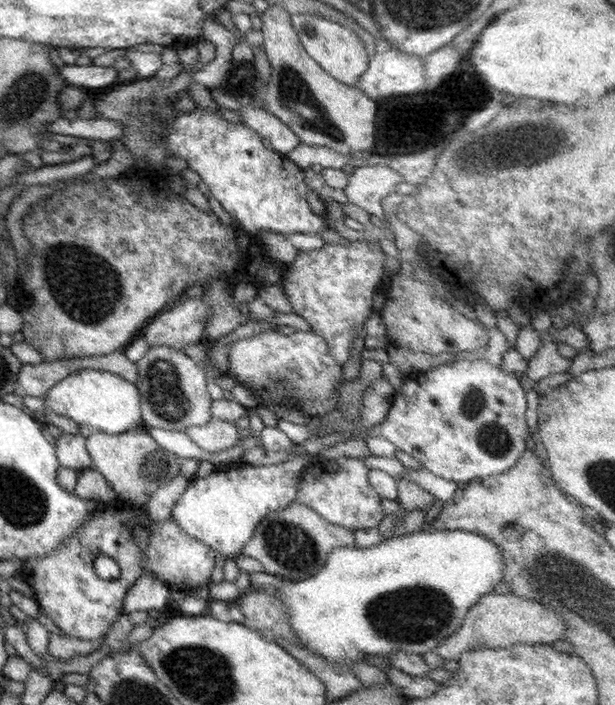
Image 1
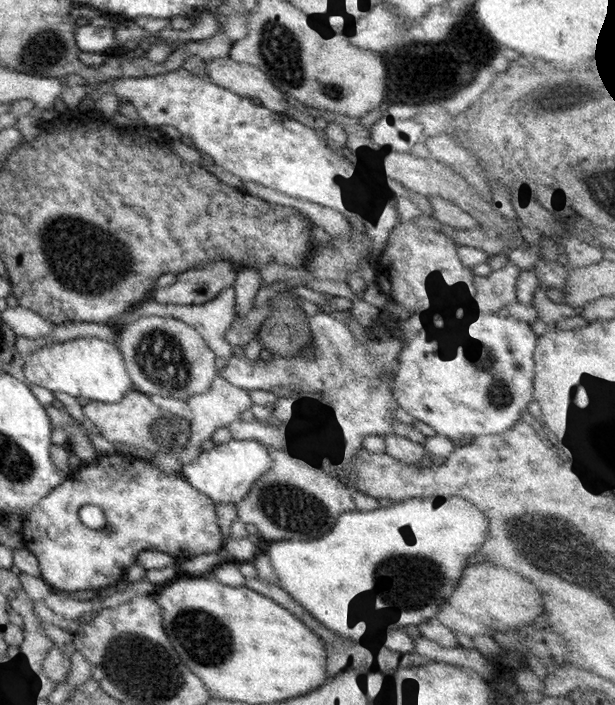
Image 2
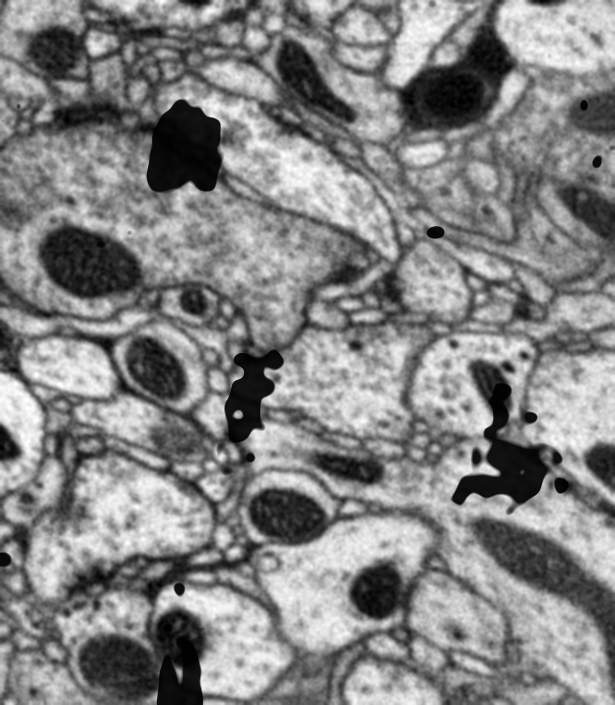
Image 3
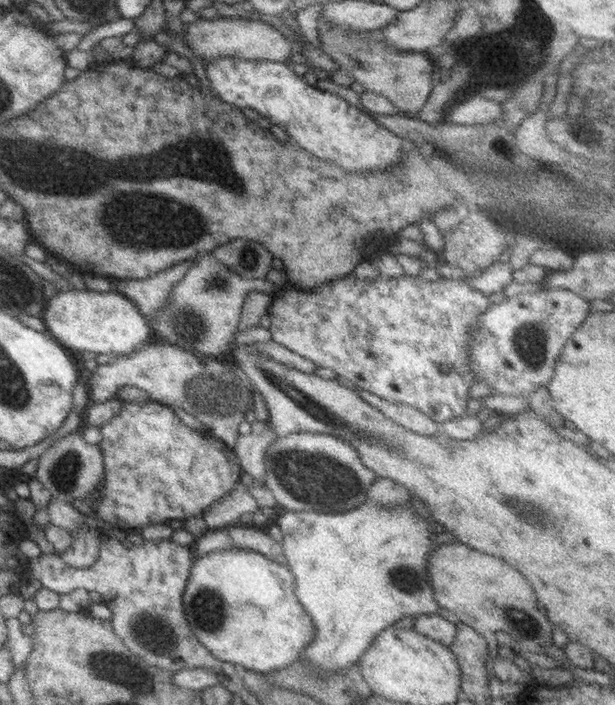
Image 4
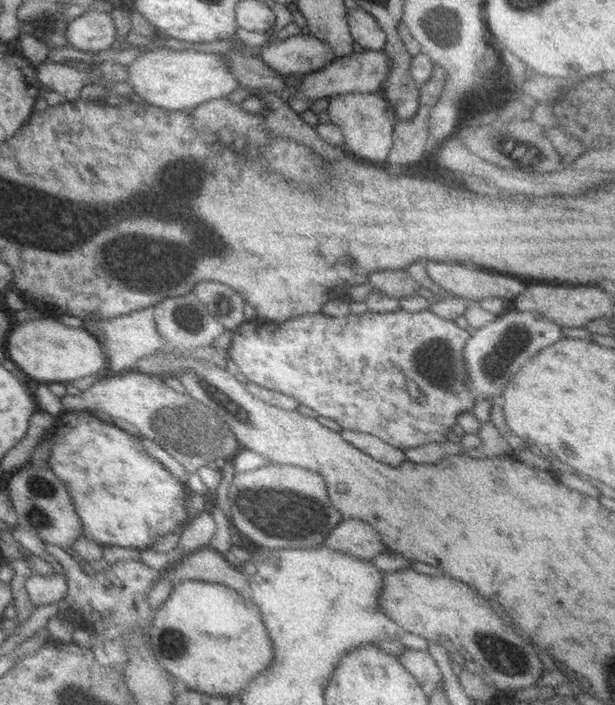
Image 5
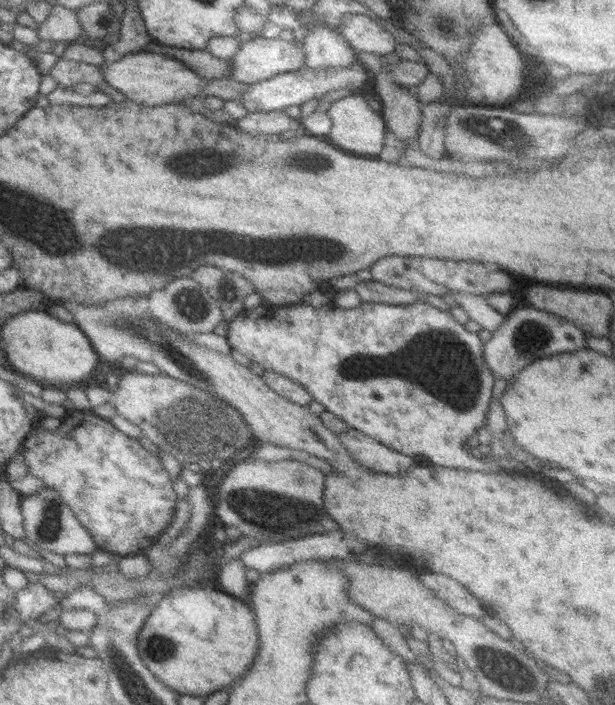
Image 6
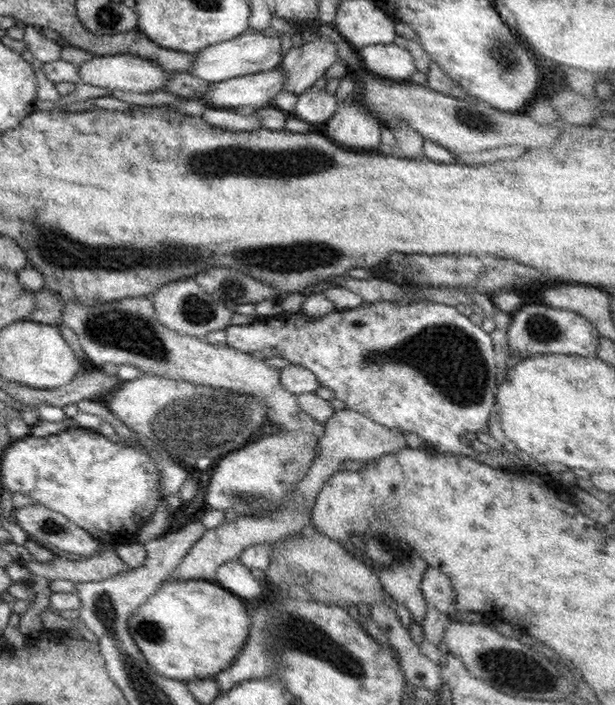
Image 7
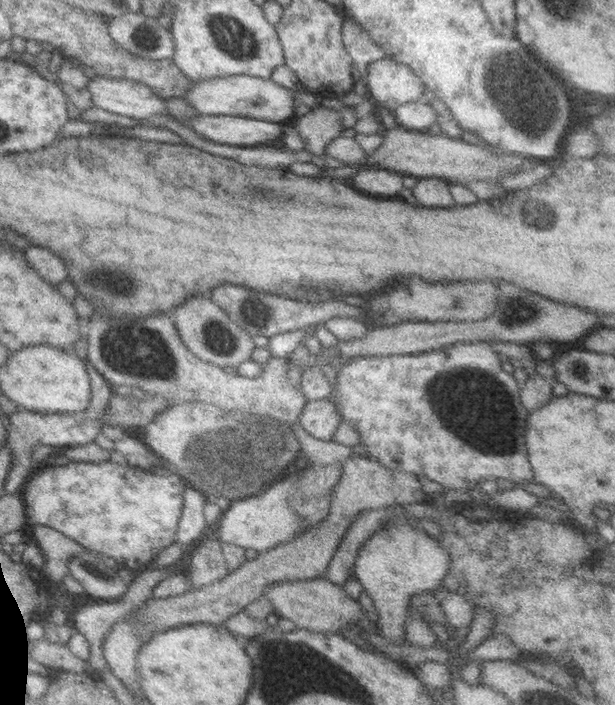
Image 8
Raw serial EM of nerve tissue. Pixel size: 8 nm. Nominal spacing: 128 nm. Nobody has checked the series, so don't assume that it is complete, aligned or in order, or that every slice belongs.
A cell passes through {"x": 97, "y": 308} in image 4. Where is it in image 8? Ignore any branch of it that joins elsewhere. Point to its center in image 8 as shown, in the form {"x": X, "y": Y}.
{"x": 41, "y": 379}

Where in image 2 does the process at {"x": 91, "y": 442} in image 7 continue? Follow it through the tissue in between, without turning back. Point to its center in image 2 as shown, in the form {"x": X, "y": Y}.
{"x": 147, "y": 511}

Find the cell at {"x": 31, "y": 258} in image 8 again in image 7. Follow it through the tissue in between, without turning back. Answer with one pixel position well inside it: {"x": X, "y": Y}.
{"x": 1, "y": 252}

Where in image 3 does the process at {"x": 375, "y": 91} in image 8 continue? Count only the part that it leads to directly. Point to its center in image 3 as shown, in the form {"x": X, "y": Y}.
{"x": 357, "y": 26}

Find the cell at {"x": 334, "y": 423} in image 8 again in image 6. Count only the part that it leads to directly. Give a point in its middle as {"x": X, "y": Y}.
{"x": 283, "y": 386}

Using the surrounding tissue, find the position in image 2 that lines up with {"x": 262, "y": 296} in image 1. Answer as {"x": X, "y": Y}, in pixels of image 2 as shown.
{"x": 265, "y": 261}

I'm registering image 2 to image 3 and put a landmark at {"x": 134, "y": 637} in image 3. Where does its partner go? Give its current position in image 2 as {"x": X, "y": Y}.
{"x": 153, "y": 636}

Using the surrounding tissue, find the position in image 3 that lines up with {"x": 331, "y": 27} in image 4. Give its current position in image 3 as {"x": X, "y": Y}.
{"x": 299, "y": 65}

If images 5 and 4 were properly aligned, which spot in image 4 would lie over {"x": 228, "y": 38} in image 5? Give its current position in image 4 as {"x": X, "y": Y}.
{"x": 261, "y": 6}

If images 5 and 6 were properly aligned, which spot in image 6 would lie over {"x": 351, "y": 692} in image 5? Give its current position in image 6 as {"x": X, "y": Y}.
{"x": 344, "y": 692}

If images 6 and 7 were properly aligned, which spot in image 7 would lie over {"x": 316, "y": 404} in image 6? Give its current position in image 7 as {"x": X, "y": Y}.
{"x": 312, "y": 393}

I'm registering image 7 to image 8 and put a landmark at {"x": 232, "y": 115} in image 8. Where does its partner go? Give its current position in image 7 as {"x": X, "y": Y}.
{"x": 208, "y": 76}

